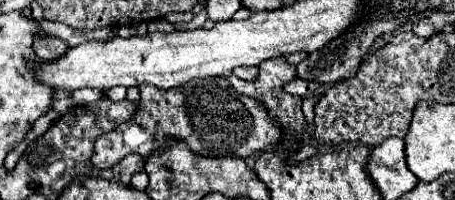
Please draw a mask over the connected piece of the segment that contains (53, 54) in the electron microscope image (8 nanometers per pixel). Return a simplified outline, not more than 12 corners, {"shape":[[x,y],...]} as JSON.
{"shape":[[36,37],[42,63],[60,59],[70,47],[60,37]]}

